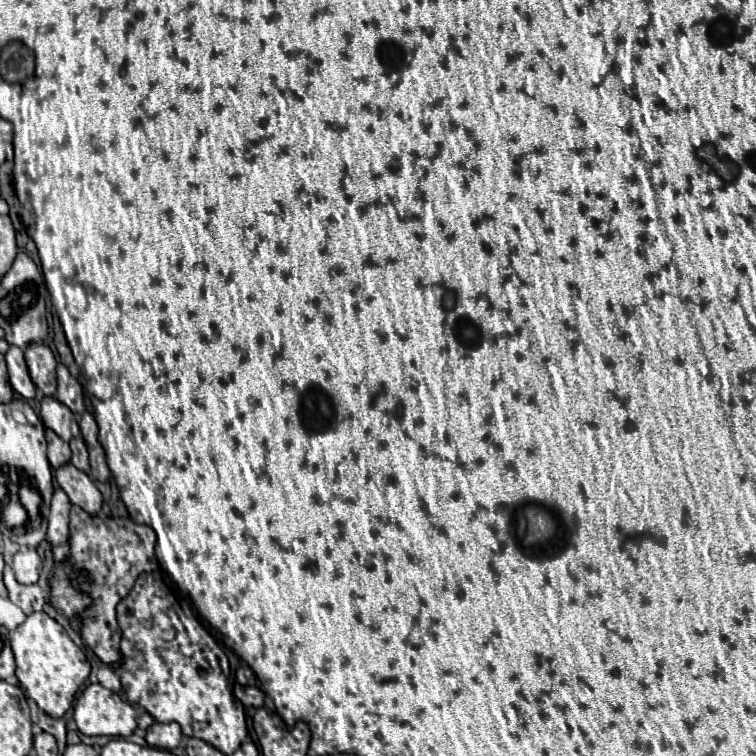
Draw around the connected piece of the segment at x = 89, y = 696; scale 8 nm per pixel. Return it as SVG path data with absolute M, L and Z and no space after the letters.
M99 683L87 685L77 697L73 719L83 735L129 737L137 729L135 709Z

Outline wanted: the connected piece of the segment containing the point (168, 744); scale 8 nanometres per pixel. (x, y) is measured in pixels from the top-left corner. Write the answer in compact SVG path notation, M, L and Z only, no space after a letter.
M153 723L147 729L145 741L151 747L159 747L159 749L175 749L181 741L181 727L177 723Z

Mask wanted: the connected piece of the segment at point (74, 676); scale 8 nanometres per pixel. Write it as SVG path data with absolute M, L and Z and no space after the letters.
M43 611L29 615L27 621L11 633L11 647L17 663L15 675L25 685L29 697L47 715L63 717L71 707L77 689L91 673L91 665L87 663L85 653L71 641L65 629Z

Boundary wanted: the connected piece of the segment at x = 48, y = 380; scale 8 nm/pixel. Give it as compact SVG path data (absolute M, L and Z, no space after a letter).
M29 343L25 349L25 361L31 373L35 387L43 395L55 395L57 377L55 377L55 355L45 343Z

